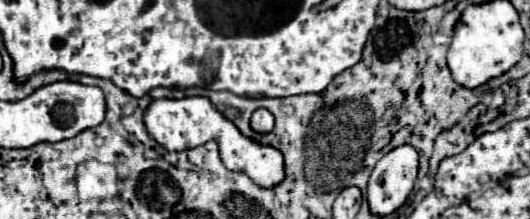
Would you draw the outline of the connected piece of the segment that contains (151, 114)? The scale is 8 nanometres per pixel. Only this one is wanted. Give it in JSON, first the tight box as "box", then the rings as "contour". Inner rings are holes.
{"box":[143,97,285,189],"contour":[[[183,97],[183,99],[153,99],[143,113],[143,123],[151,139],[163,145],[167,151],[185,151],[199,147],[207,141],[217,141],[221,161],[227,169],[245,173],[255,185],[271,189],[285,181],[283,153],[271,145],[261,145],[245,137],[239,127],[227,119],[207,97]]]}

